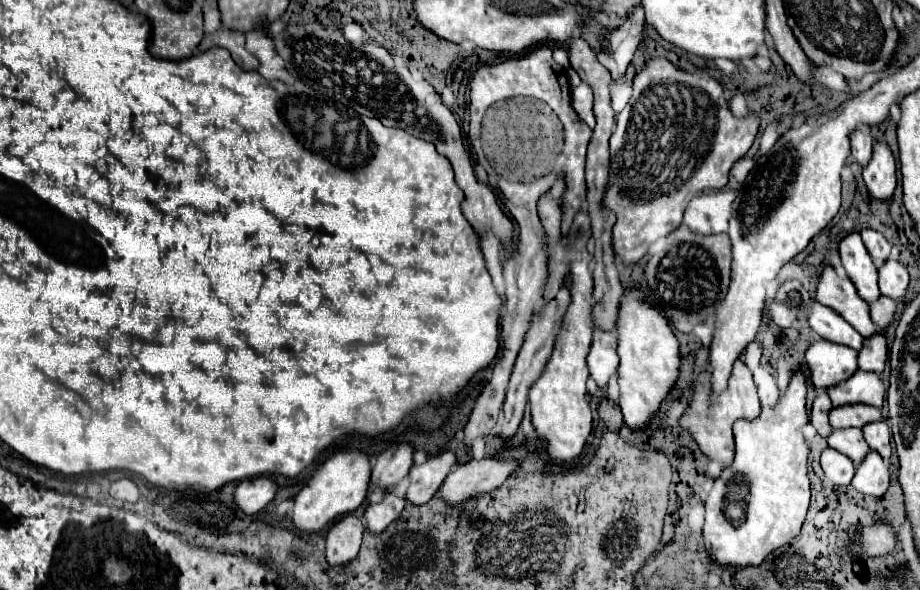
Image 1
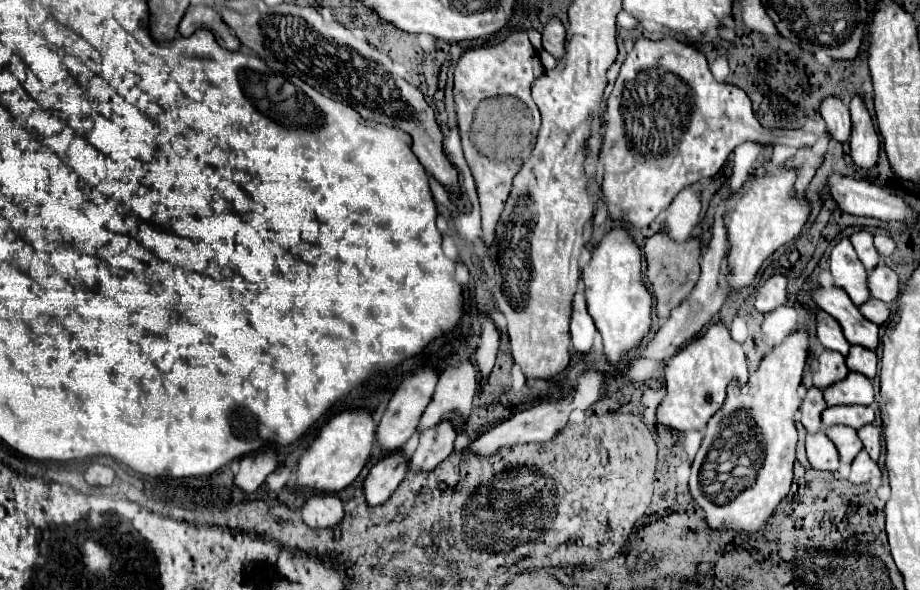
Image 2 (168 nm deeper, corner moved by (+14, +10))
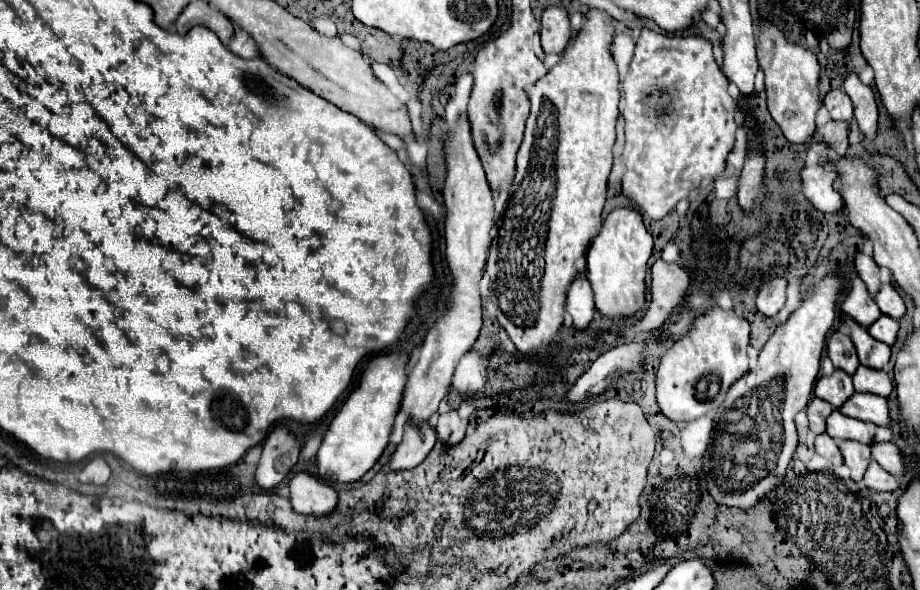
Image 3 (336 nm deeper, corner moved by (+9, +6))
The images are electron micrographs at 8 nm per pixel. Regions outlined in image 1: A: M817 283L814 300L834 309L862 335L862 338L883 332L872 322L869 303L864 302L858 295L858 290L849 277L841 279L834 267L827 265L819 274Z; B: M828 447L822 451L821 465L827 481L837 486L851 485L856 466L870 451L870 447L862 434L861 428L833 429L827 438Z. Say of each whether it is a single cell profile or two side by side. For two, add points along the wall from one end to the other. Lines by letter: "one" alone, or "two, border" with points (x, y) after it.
A: one
B: two, border (828, 446), (845, 454), (855, 466)

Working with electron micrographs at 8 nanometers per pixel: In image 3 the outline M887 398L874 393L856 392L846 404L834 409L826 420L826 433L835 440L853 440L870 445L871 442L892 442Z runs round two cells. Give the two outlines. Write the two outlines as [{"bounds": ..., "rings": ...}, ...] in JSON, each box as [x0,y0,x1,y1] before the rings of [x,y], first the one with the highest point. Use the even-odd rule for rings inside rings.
[{"bounds":[839,392,889,426],"rings":[[[856,392],[851,395],[846,404],[839,407],[843,415],[848,415],[860,421],[867,421],[874,425],[889,426],[889,408],[887,398],[874,393]]]},{"bounds":[826,409,892,445],"rings":[[[834,409],[826,420],[826,433],[835,440],[853,440],[870,445],[871,442],[892,442],[888,426],[856,420]]]}]

